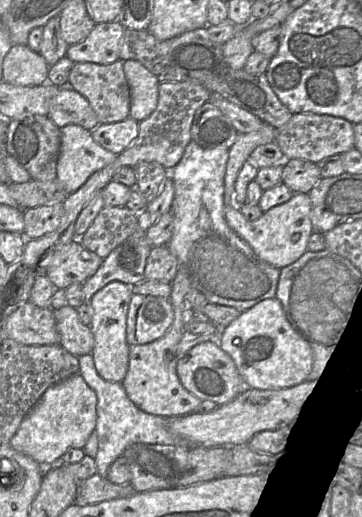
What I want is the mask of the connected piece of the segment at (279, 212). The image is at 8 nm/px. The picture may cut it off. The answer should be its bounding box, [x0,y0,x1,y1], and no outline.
[225,193,314,269]

